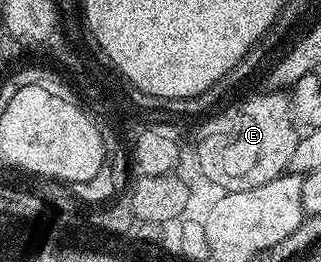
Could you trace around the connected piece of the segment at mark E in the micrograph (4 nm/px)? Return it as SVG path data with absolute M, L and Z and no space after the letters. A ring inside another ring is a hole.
M283 92L260 93L233 103L228 110L209 119L199 130L199 143L195 146L199 170L213 185L220 186L220 191L232 194L245 192L249 188L261 188L261 184L269 184L269 180L280 178L293 160L293 148L297 148L301 134L293 125L291 99Z

